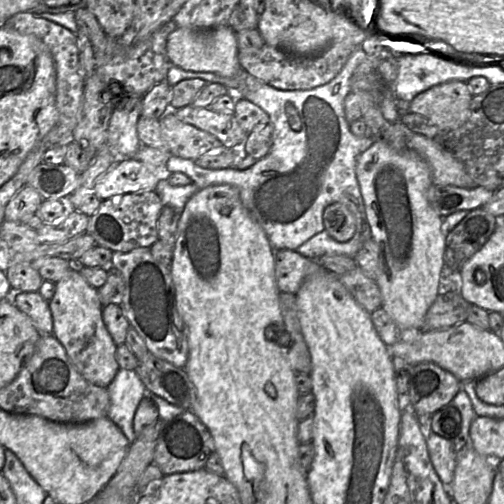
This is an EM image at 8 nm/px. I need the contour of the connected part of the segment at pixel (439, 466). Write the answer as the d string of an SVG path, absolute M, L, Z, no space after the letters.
M431 432L427 439L427 447L430 459L439 479L450 485L454 478L457 453L453 449L451 440L445 439L438 434Z

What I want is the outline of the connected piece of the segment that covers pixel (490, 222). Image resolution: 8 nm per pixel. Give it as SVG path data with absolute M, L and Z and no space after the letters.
M482 207L469 211L465 218L446 233L445 264L460 272L464 263L488 241L498 220L500 218Z

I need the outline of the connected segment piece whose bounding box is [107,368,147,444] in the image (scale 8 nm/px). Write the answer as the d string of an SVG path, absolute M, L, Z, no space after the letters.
M120 368L107 391L110 398L107 416L131 444L137 437L133 430L133 418L147 390L135 370Z

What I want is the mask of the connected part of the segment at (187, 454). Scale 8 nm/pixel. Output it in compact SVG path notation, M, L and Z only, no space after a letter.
M186 410L164 422L156 441L153 463L164 475L194 471L205 468L213 451L213 439L209 430L191 410Z

